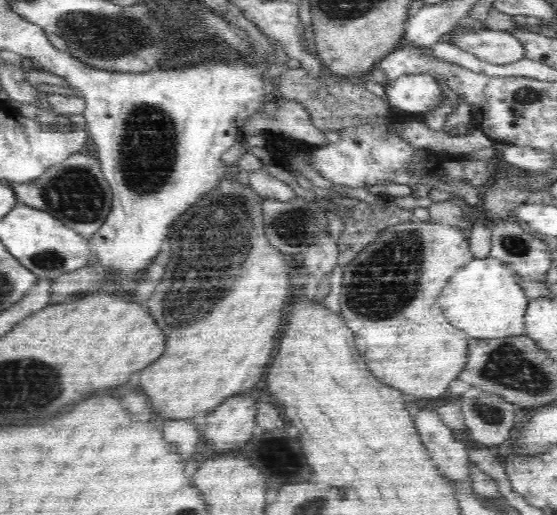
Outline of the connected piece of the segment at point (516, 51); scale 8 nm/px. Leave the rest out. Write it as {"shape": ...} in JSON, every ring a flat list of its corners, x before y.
{"shape":[[463,24,453,32,451,43,492,64,510,64,526,57,522,43,510,31,487,28,475,31]]}

